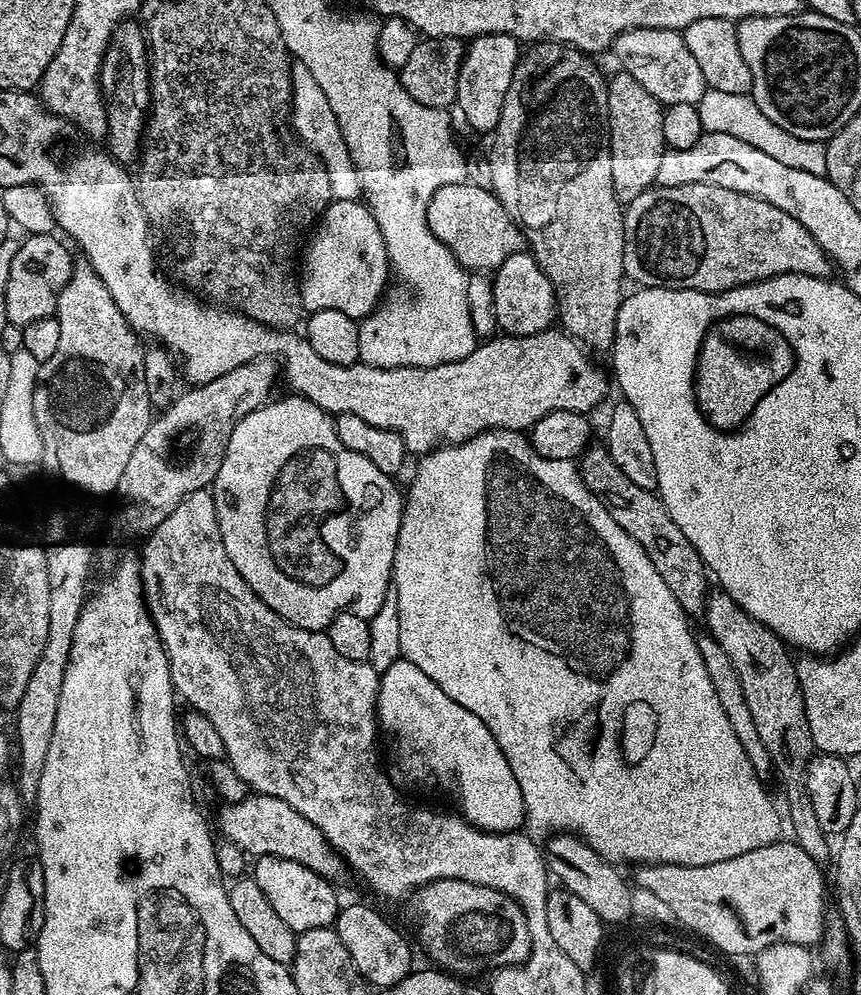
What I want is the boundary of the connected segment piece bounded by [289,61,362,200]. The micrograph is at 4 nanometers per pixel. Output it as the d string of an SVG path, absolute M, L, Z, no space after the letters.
M295 61L289 71L291 82L290 109L292 108L292 124L295 132L307 143L307 149L323 162L326 172L331 175L331 194L335 200L357 200L362 189L355 177L355 168L349 156L349 150L341 131L338 130L337 119L330 108L326 94L315 81L310 70L300 61Z

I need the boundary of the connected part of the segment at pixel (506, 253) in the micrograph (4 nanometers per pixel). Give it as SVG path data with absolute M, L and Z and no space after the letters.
M472 183L444 186L442 190L438 190L434 194L434 198L430 198L428 229L451 250L454 258L464 269L472 272L495 270L502 266L502 262L506 262L506 258L525 251L526 236L520 225L502 206L502 202L496 197L495 192L487 187L479 188L478 185Z

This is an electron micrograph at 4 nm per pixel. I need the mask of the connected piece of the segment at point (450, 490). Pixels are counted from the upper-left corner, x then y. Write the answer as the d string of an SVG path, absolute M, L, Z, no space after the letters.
M490 428L490 429L487 429L487 430L485 430L485 431L482 431L482 432L479 432L479 433L478 433L478 434L477 434L477 435L476 435L476 436L472 436L472 437L470 437L470 439L469 439L469 440L464 440L464 441L463 441L463 442L462 442L462 443L461 443L461 444L454 444L454 445L451 445L451 446L441 446L441 447L438 447L438 448L433 448L433 449L432 449L432 451L431 451L431 452L429 452L429 453L427 453L427 454L424 454L424 455L421 455L421 456L420 456L420 457L419 457L419 460L420 460L420 465L418 465L418 466L417 466L417 468L416 468L416 473L414 473L414 474L413 474L413 476L412 476L412 485L410 485L410 486L409 486L409 488L408 488L408 492L407 492L407 488L406 488L406 499L405 499L405 500L404 500L404 511L403 511L403 512L401 512L401 514L400 514L400 529L399 529L399 530L398 530L398 542L397 542L397 543L396 543L396 553L395 553L395 554L394 554L394 562L393 562L393 563L392 563L392 584L393 584L393 585L394 585L394 587L395 587L395 588L396 588L396 590L397 590L397 600L398 600L398 619L399 619L399 625L400 625L400 627L399 627L399 633L400 633L400 635L401 635L401 652L400 652L400 655L401 655L401 657L403 657L403 659L405 659L405 660L409 660L409 661L410 661L410 662L414 662L414 666L418 666L418 670L422 670L422 674L426 674L426 675L427 675L427 676L429 676L429 677L430 677L430 678L434 678L434 682L438 682L438 686L442 686L442 690L446 690L446 694L450 694L450 698L454 698L454 702L458 702L458 706L466 706L466 710L470 710L470 714L478 714L478 718L482 718L482 722L486 722L486 726L487 726L487 727L488 727L488 729L489 729L489 730L490 730L490 734L494 734L494 738L495 738L495 739L496 739L496 741L497 741L497 742L498 742L498 746L499 746L499 747L500 747L500 749L501 749L501 750L502 750L502 754L506 754L506 758L507 758L507 759L508 759L508 761L509 761L509 762L510 762L510 770L514 770L514 778L518 778L518 786L519 786L519 787L520 787L520 788L521 788L521 789L522 789L522 798L523 798L523 799L524 799L524 818L525 818L525 821L526 821L526 832L527 832L527 835L529 835L529 836L531 836L531 837L533 837L533 838L544 838L544 837L547 837L547 836L548 836L548 835L549 835L549 834L552 834L552 833L555 833L555 832L557 832L557 833L560 833L560 834L575 834L575 835L577 835L577 836L579 836L579 837L581 837L581 838L582 838L582 839L583 839L583 841L584 841L584 843L585 843L585 844L589 844L589 845L590 845L590 846L591 846L591 848L592 848L592 849L594 849L594 850L595 850L595 852L597 852L597 853L598 853L598 855L600 855L600 856L603 856L603 857L604 857L604 859L606 859L606 860L611 860L611 861L613 861L613 862L621 862L621 861L620 861L620 860L636 860L636 861L635 861L635 863L636 863L636 864L637 864L637 865L642 865L642 864L685 864L685 865L686 865L686 866L706 866L706 865L707 865L707 864L709 864L709 863L710 863L710 862L722 862L722 861L723 861L723 860L725 860L725 859L726 859L726 858L738 858L738 854L746 854L746 853L747 853L747 852L749 852L749 851L750 851L750 850L754 850L754 849L755 849L755 848L757 848L757 847L758 847L758 846L766 846L766 845L767 845L767 844L774 844L774 843L776 843L776 841L777 841L777 840L779 840L779 839L781 839L781 836L782 836L782 832L780 832L780 820L781 820L781 824L782 824L782 816L781 816L781 813L780 813L780 816L779 816L779 814L778 814L778 813L776 813L776 808L775 808L775 806L774 806L774 805L772 805L772 800L771 800L771 798L770 798L770 797L768 797L768 792L767 792L767 790L766 790L766 789L764 789L764 783L765 783L765 781L764 781L764 780L763 780L763 779L761 779L761 777L759 777L759 776L757 776L757 774L756 774L756 771L755 771L755 770L754 770L754 766L753 766L753 765L752 765L752 763L751 763L751 762L750 762L750 758L749 758L749 757L748 757L748 755L747 755L747 754L746 754L746 750L742 750L742 742L738 742L738 734L734 734L734 726L730 726L730 721L728 721L728 720L727 720L727 719L726 719L726 710L722 710L722 706L721 706L721 705L720 705L720 703L719 703L719 702L718 702L718 694L714 694L714 685L713 685L713 684L711 684L711 682L710 682L710 674L706 674L706 662L702 662L702 654L701 654L701 653L700 653L700 651L699 651L699 650L698 650L698 646L697 646L697 645L696 645L696 637L697 637L697 633L696 633L696 632L695 632L695 631L693 631L693 632L692 632L692 628L691 628L691 626L690 626L690 625L688 625L688 624L691 624L691 623L690 623L690 620L689 620L689 617L687 617L687 616L685 616L685 615L684 615L684 611L683 611L683 610L682 610L682 606L678 606L678 598L674 598L674 594L670 594L670 586L666 586L666 582L662 582L662 574L658 574L658 570L654 570L654 562L650 562L650 558L646 558L646 550L642 550L642 546L638 546L638 542L634 542L634 538L630 538L630 534L626 534L626 530L622 530L622 526L618 526L618 522L614 522L614 518L610 518L610 514L609 514L609 513L608 513L608 512L607 512L607 510L605 510L605 508L604 508L604 501L603 501L603 500L600 500L600 499L599 499L599 498L597 498L597 497L596 497L596 496L595 496L595 494L594 494L594 493L592 493L592 491L590 491L590 490L589 490L589 488L588 488L588 487L586 487L586 485L584 485L584 480L583 480L583 478L581 478L581 477L580 477L580 469L579 469L579 467L577 467L577 465L576 465L576 464L575 464L575 463L573 463L573 461L571 461L571 460L555 460L555 459L554 459L554 458L542 458L542 454L538 454L538 453L537 453L537 452L535 452L535 450L533 450L533 449L532 449L532 445L531 445L531 443L530 443L530 440L529 440L529 437L528 437L528 436L527 436L527 435L525 435L525 433L524 433L524 432L523 432L523 431L520 431L520 430L513 430L513 429L511 429L511 428Z

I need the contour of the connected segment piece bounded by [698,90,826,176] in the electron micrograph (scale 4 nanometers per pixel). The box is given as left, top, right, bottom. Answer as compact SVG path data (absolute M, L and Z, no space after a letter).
M709 90L705 92L698 105L700 113L700 126L704 132L721 132L731 134L750 146L770 154L770 158L790 166L794 170L806 170L806 174L824 175L826 170L826 150L819 140L803 140L786 130L782 126L774 126L762 110L753 102L751 95L722 94L722 90Z

